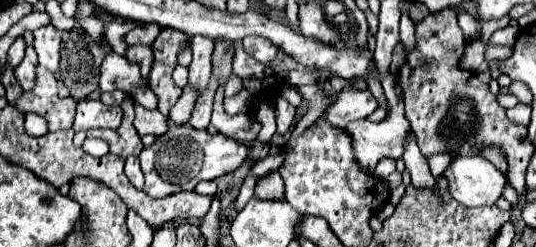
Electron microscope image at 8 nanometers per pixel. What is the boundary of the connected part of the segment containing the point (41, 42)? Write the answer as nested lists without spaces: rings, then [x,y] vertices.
[[[44,25],[34,31],[34,49],[38,53],[38,63],[58,73],[58,59],[60,59],[60,33],[52,25]]]

